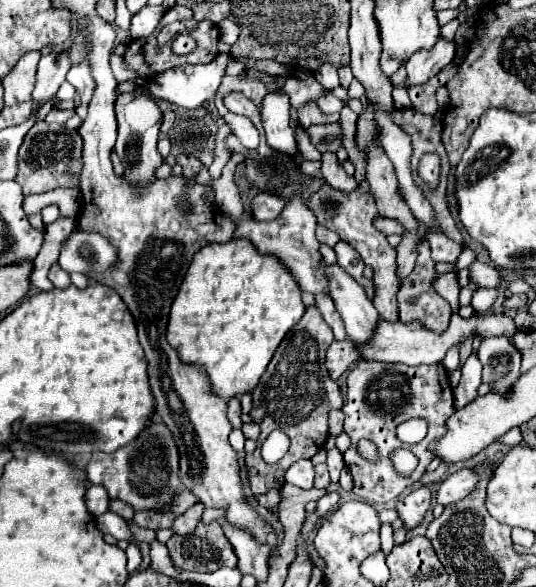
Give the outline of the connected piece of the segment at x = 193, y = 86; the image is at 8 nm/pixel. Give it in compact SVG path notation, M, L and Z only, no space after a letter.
M221 53L207 65L181 65L181 67L163 71L163 73L155 75L149 81L149 93L153 97L165 99L165 101L169 101L169 103L173 103L177 107L183 107L183 109L201 107L203 101L215 97L215 93L217 93L217 89L221 85L221 79L225 77L225 67L229 65L229 61L231 61L231 55L229 53Z

